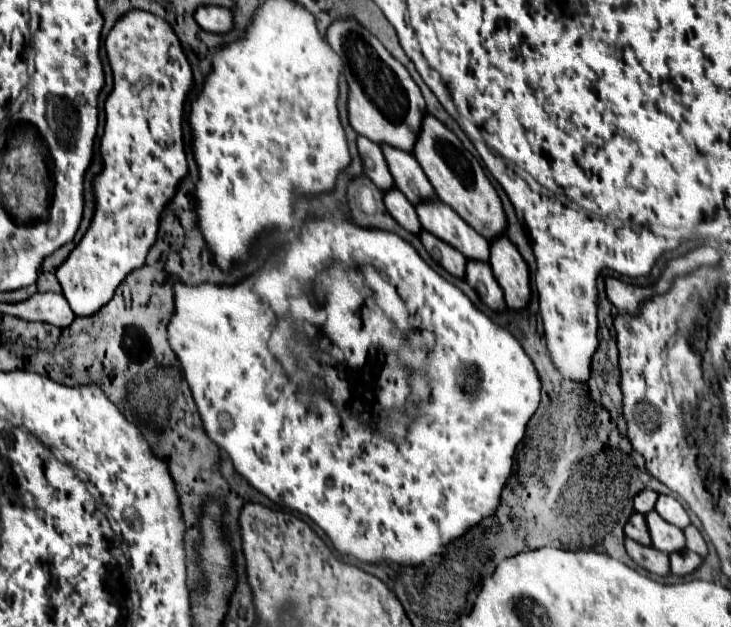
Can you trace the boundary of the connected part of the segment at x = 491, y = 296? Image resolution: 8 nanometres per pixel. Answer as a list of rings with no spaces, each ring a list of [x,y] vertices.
[[[468,259],[466,261],[466,281],[476,289],[476,293],[480,295],[480,299],[490,307],[502,307],[504,303],[504,293],[500,289],[500,285],[496,283],[492,269],[488,263],[484,261],[476,261],[476,259]]]

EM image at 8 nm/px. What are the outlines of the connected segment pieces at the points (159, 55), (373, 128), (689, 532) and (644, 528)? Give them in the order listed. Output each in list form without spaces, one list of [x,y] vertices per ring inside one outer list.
[[[130,9],[118,19],[118,23],[114,23],[112,31],[104,41],[104,47],[114,75],[114,89],[110,91],[104,103],[106,123],[104,123],[104,135],[100,139],[102,171],[92,179],[96,209],[92,215],[92,223],[84,233],[82,241],[70,251],[68,259],[56,269],[56,277],[62,285],[62,293],[78,317],[94,315],[100,307],[104,307],[112,299],[122,279],[134,269],[140,269],[144,265],[150,247],[156,243],[160,217],[166,205],[176,195],[178,185],[188,175],[182,117],[184,117],[184,103],[194,89],[194,75],[172,25],[150,11]]]
[[[354,17],[334,19],[326,31],[326,41],[344,63],[344,77],[348,81],[348,119],[354,131],[374,143],[388,143],[412,151],[426,113],[426,103],[408,69]]]
[[[688,525],[688,527],[684,529],[684,535],[686,535],[686,547],[688,547],[690,551],[696,551],[696,553],[702,555],[702,557],[708,555],[708,545],[706,545],[704,537],[700,535],[700,531],[698,531],[694,525]]]
[[[634,513],[630,517],[630,521],[624,527],[626,537],[642,543],[642,545],[650,545],[650,533],[648,533],[648,525],[646,525],[646,517],[642,513]]]

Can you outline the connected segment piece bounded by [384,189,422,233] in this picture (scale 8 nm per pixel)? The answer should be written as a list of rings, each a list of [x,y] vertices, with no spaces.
[[[388,189],[384,193],[384,205],[390,211],[390,215],[410,233],[418,233],[422,229],[422,225],[418,223],[414,205],[404,197],[404,193],[400,193],[398,189]]]

